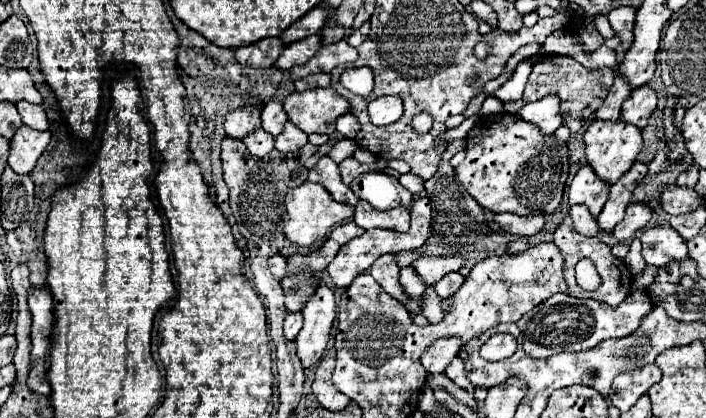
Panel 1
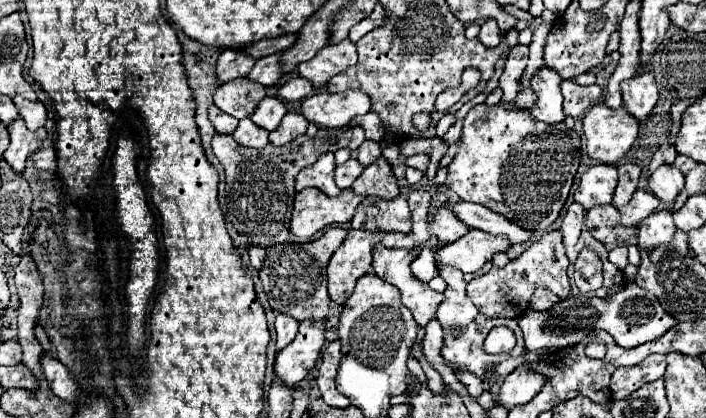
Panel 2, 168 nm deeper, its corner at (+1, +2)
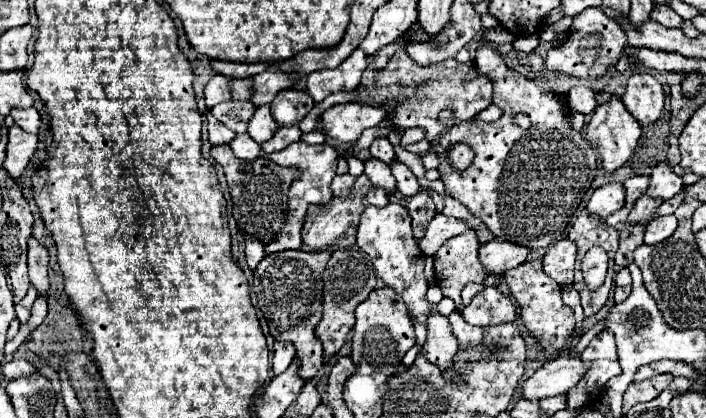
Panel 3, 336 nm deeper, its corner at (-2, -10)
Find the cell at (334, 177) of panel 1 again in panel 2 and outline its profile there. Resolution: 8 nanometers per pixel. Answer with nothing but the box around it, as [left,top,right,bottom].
[295,152,341,196]

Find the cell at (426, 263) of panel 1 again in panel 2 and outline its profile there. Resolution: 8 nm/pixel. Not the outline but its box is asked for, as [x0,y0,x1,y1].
[437,230,511,274]

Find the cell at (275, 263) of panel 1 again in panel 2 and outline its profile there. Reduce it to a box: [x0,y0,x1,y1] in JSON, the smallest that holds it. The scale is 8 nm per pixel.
[249,246,265,270]

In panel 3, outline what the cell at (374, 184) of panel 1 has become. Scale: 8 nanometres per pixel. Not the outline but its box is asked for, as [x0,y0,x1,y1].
[364,158,396,194]

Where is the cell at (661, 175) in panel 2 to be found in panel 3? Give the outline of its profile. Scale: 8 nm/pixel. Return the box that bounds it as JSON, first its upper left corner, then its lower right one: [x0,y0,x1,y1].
[648,164,684,200]

